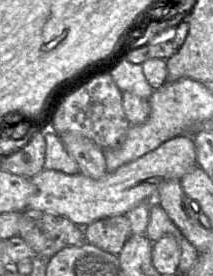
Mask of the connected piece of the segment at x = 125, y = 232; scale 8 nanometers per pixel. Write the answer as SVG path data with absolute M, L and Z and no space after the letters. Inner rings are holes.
M126 215L106 217L84 227L86 242L118 255L128 238L131 227Z

